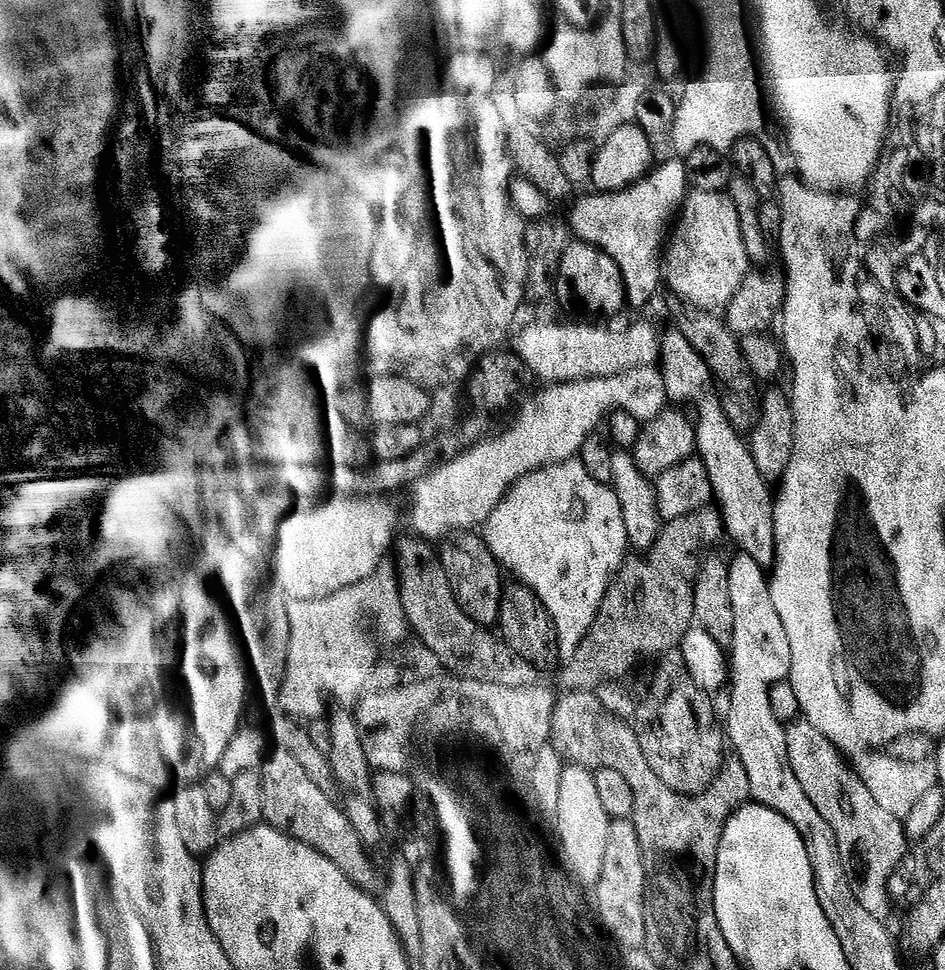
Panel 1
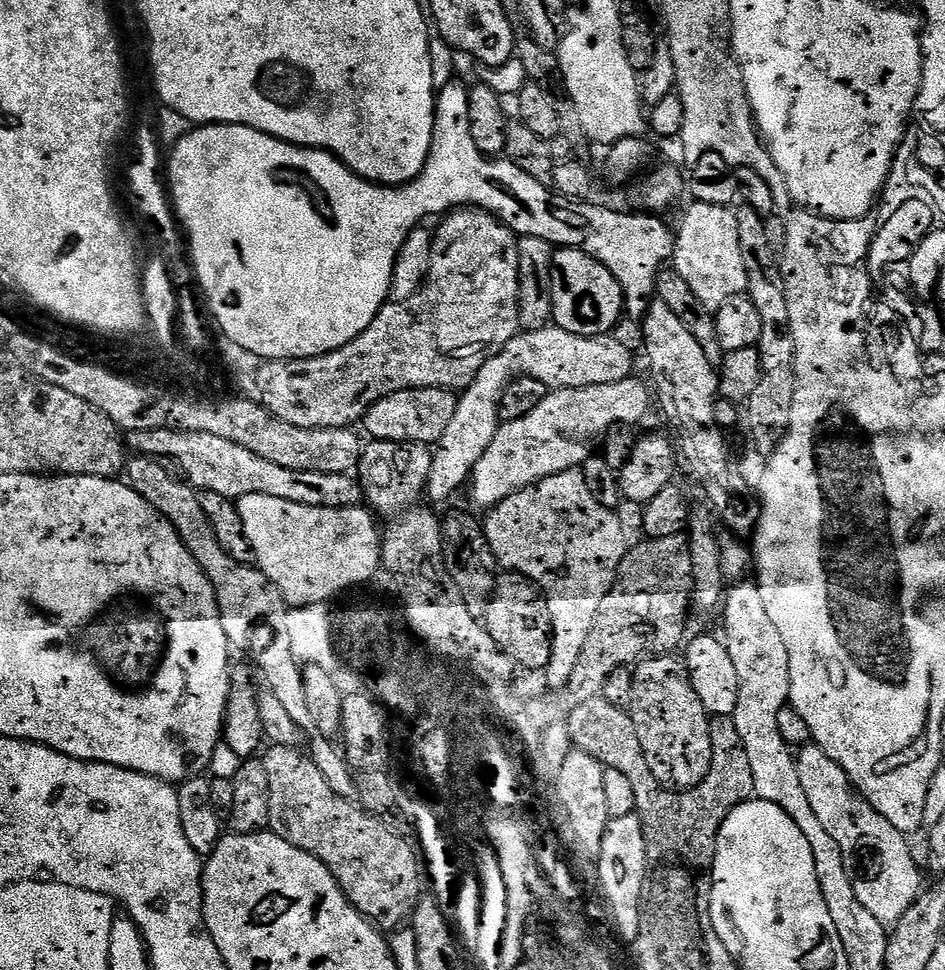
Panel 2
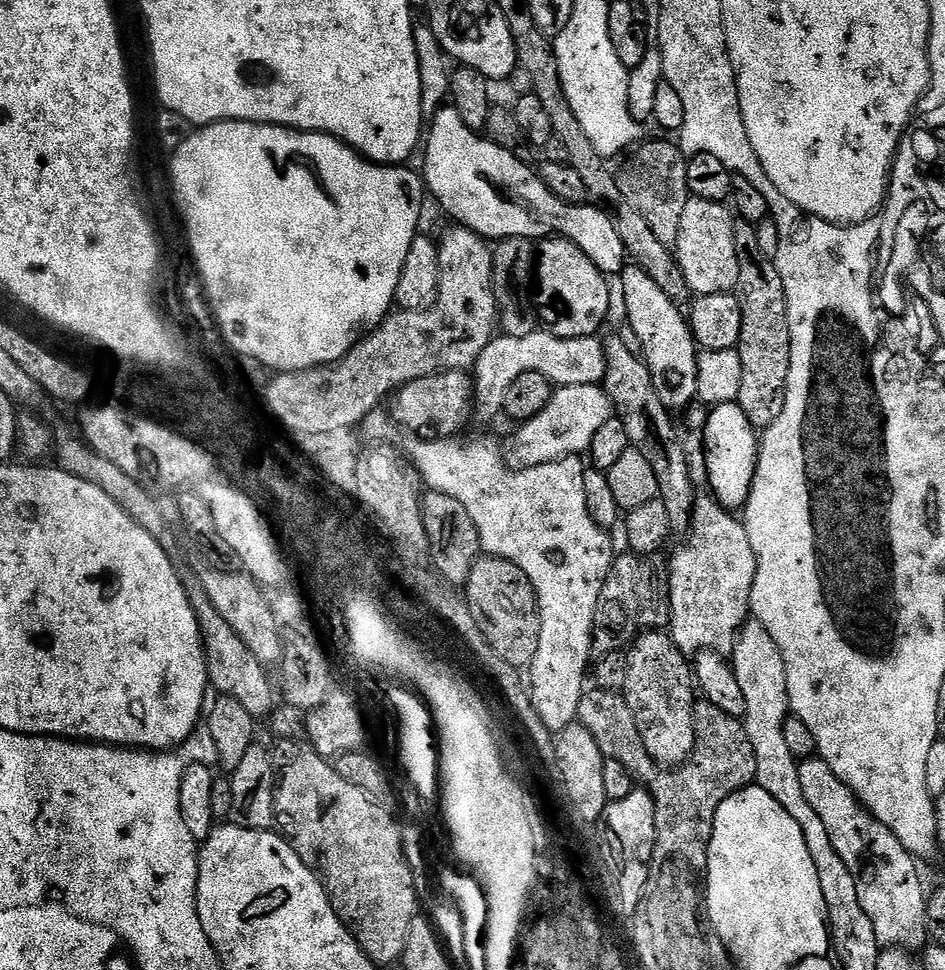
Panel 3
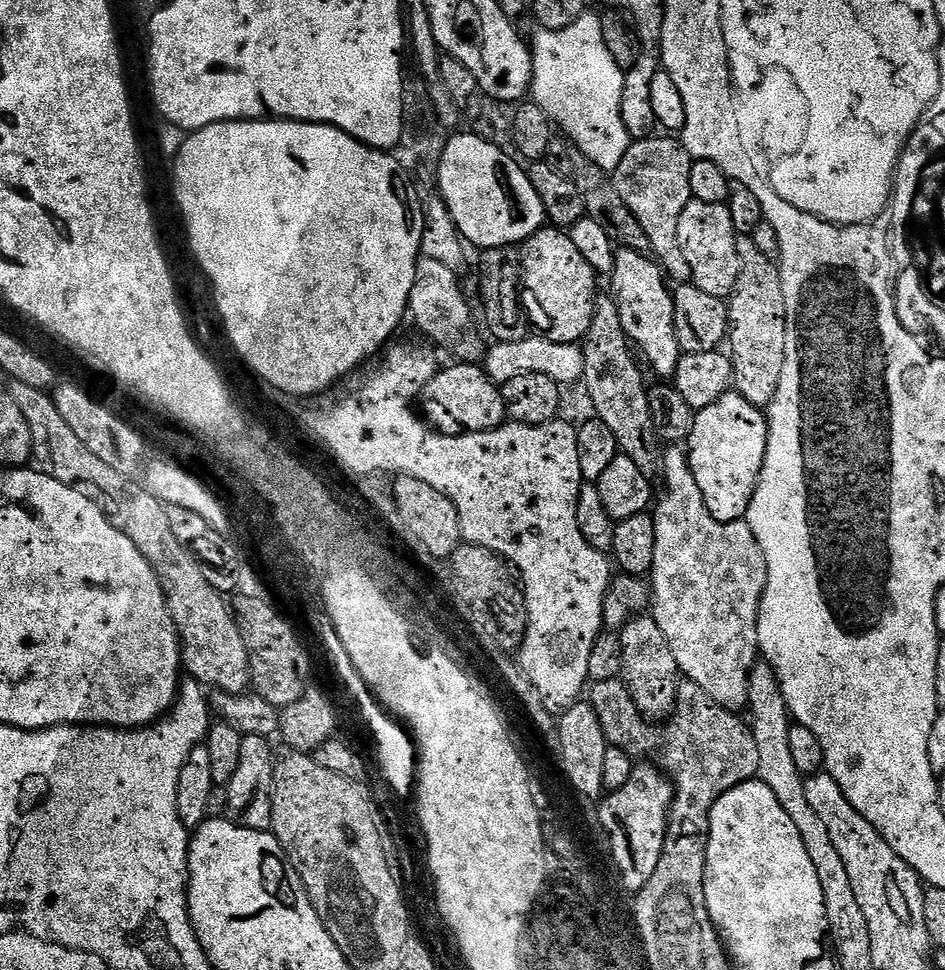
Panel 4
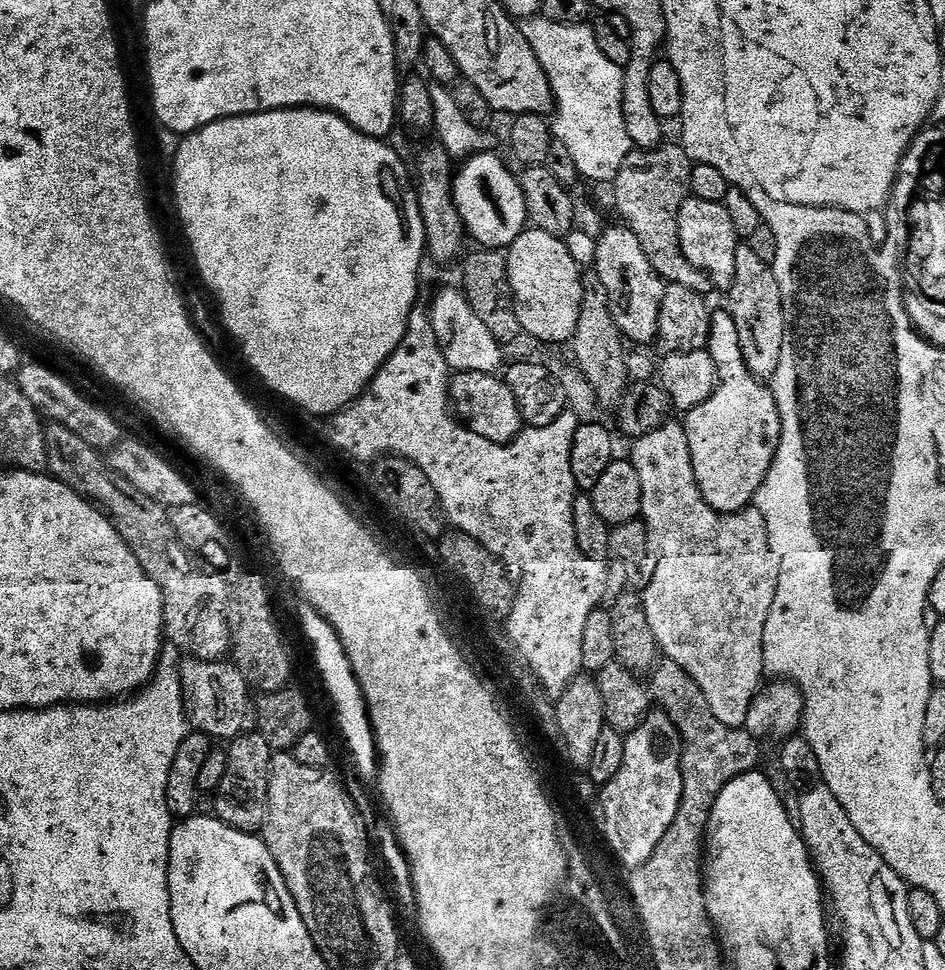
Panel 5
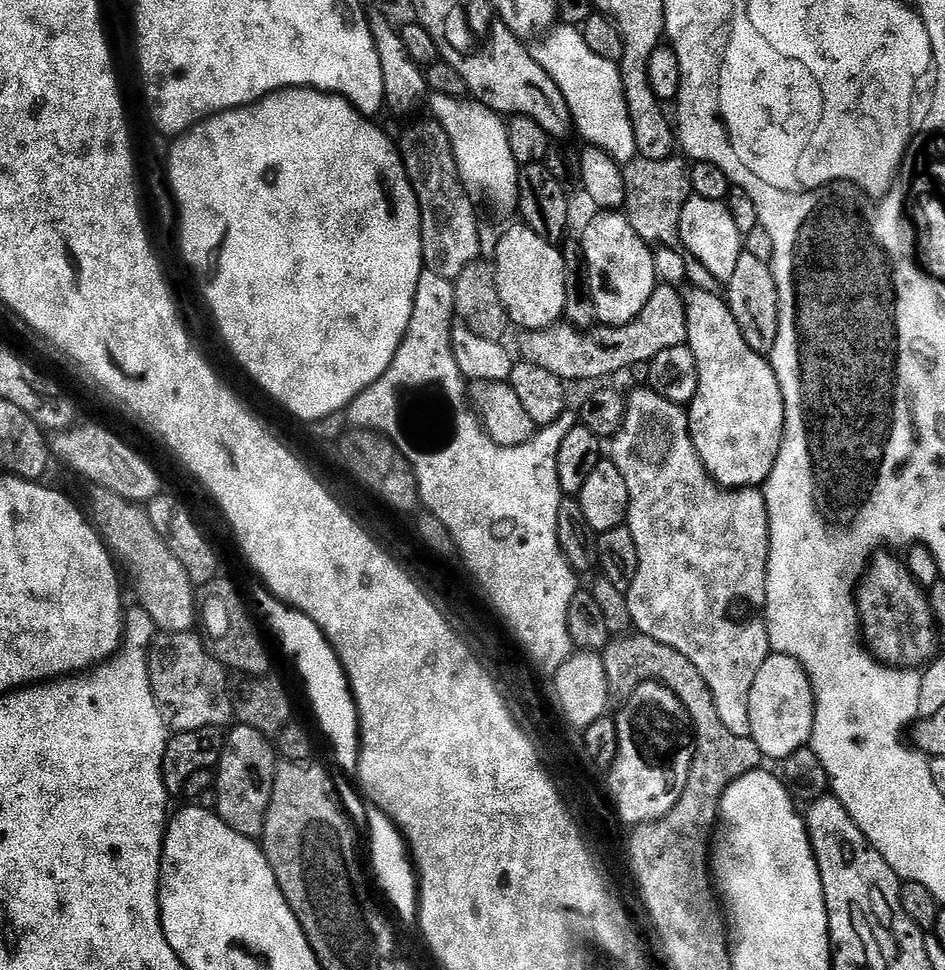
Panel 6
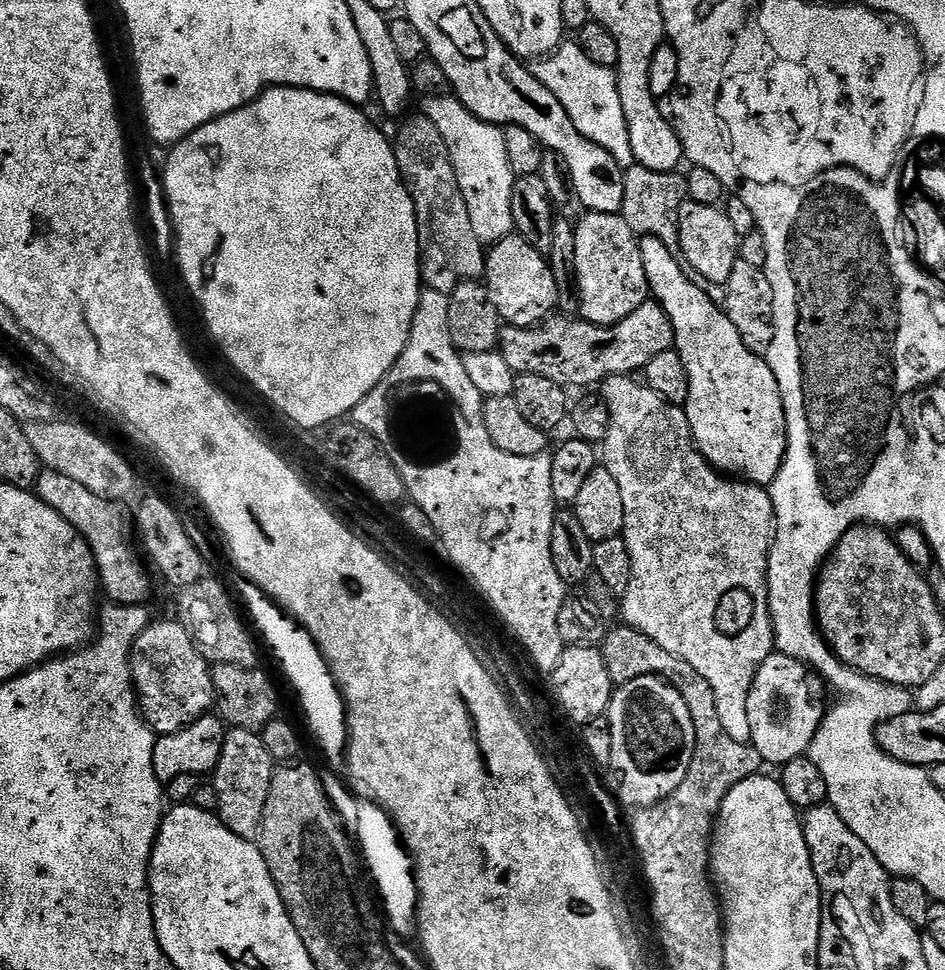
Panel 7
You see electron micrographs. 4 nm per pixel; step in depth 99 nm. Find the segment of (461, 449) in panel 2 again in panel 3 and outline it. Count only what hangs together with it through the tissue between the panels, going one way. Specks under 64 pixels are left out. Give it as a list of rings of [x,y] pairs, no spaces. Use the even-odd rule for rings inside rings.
[[[537,330],[534,334],[526,334],[526,338],[514,338],[503,334],[497,335],[488,343],[486,350],[476,360],[474,369],[474,387],[476,389],[476,403],[474,412],[477,417],[484,420],[492,420],[504,411],[504,399],[506,390],[518,378],[518,374],[533,372],[542,374],[553,386],[586,386],[587,384],[600,384],[606,374],[608,356],[604,352],[603,343],[596,336],[586,338],[558,338],[547,330]]]

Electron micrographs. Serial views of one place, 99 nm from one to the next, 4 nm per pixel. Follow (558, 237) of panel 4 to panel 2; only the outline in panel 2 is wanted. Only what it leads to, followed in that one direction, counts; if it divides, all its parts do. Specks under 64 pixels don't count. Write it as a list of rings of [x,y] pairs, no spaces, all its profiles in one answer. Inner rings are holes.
[[[557,247],[552,254],[552,324],[579,336],[606,336],[615,333],[616,323],[626,312],[624,291],[602,262],[598,262],[583,248]]]

